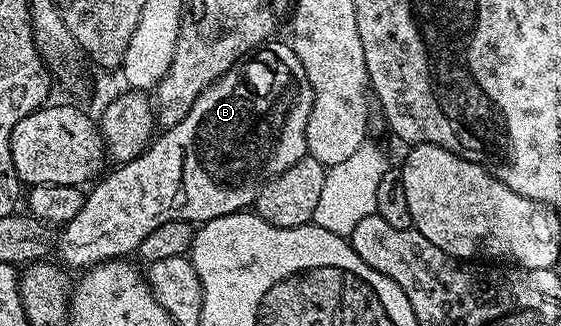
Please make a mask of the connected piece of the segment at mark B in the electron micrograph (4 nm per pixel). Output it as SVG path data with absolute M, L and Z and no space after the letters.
M291 43L275 44L261 47L238 70L224 73L194 102L182 122L153 139L133 160L116 166L105 180L97 179L91 185L92 192L90 188L85 195L82 210L63 229L58 247L61 265L87 270L108 260L131 257L143 239L163 223L184 220L199 226L207 220L243 212L255 205L256 195L267 180L273 180L308 155L306 126L316 95Z

